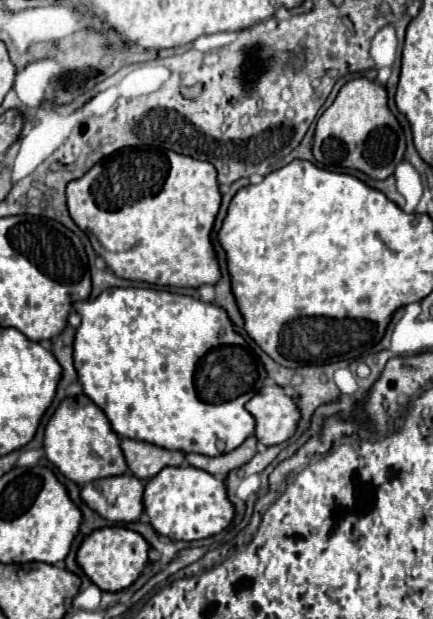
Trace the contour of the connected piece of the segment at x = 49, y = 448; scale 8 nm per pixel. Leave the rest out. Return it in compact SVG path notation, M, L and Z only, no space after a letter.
M87 395L65 397L59 403L53 417L45 425L43 451L45 457L59 469L59 473L75 481L77 485L127 473L127 463L119 447L119 437L111 431L111 425L107 423L103 411L99 411L99 407L95 407L95 403L87 399Z

